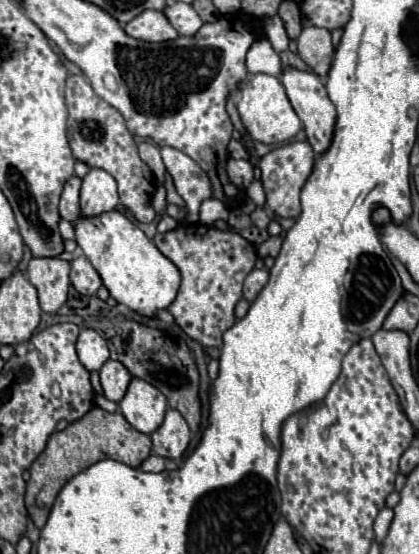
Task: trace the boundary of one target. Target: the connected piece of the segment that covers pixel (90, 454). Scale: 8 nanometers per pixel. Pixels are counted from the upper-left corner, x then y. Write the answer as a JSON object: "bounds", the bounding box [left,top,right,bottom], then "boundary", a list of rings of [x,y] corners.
{"bounds":[26,406,152,528],"boundary":[[[98,406],[88,410],[82,418],[78,418],[78,422],[70,422],[70,426],[66,426],[62,432],[54,432],[46,450],[30,466],[30,480],[26,484],[26,510],[34,526],[42,528],[46,524],[56,494],[72,476],[104,458],[138,468],[150,456],[150,448],[152,442],[148,434],[134,430],[120,412],[106,412]]]}

